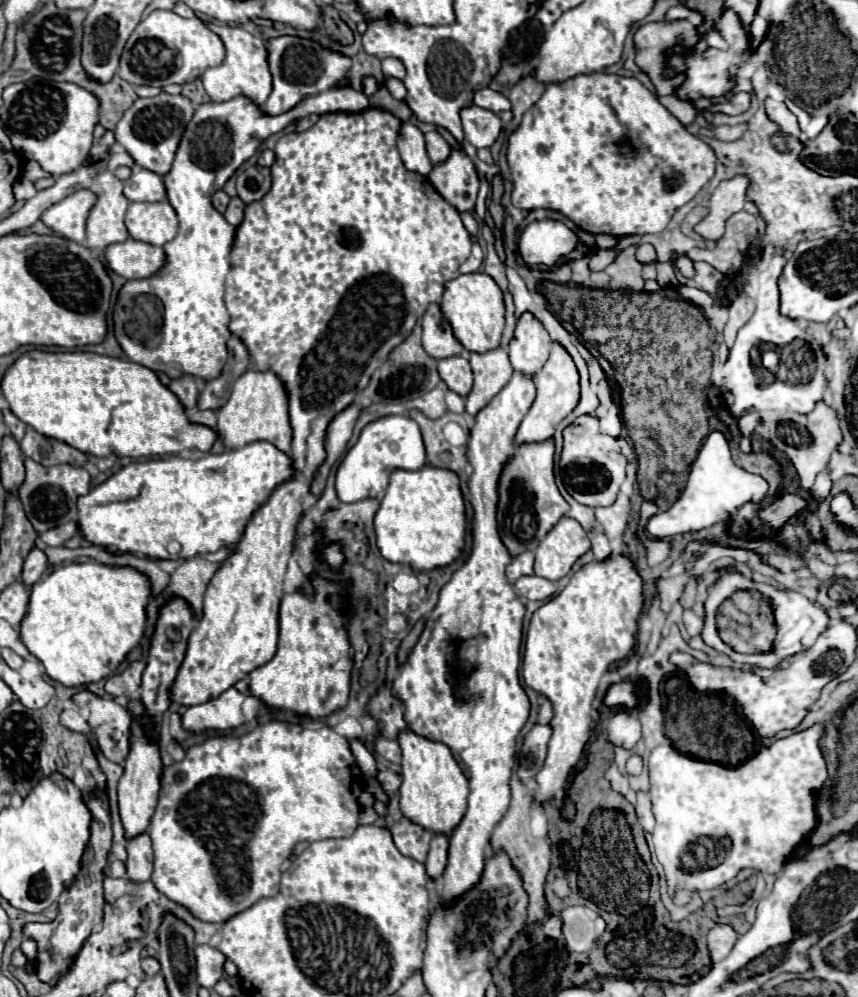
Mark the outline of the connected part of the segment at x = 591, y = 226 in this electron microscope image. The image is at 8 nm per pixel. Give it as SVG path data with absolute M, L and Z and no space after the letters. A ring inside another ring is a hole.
M606 72L589 73L589 75L575 75L563 83L549 83L543 97L535 103L535 107L525 115L519 129L515 133L511 133L509 137L509 147L507 147L507 161L509 161L509 169L513 175L513 205L519 209L551 209L551 211L559 211L565 217L569 217L575 225L579 225L583 231L597 235L597 233L607 233L607 235L615 235L615 237L625 237L625 235L645 235L645 233L661 233L667 223L671 221L675 209L679 209L681 205L685 205L687 201L691 201L695 197L695 193L713 177L715 173L715 157L713 157L713 149L701 141L699 137L691 135L655 97L655 93L651 93L643 83L639 83L635 77L621 77L621 75L613 75ZM669 171L681 171L681 183L671 187L667 185L667 177Z

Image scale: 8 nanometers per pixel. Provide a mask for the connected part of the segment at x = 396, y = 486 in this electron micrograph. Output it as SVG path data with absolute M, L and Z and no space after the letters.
M425 465L419 471L397 469L375 513L377 547L391 563L405 563L417 571L431 571L453 563L465 545L465 503L459 477L449 469Z

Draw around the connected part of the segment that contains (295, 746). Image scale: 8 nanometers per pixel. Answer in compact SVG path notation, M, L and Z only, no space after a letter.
M269 721L267 725L259 725L251 733L245 733L241 737L231 735L214 735L205 739L199 745L193 745L187 749L187 755L183 761L173 763L163 769L161 777L161 793L159 793L159 805L155 809L155 815L151 817L149 825L149 835L153 839L153 851L155 851L155 867L151 881L153 885L167 895L171 901L183 905L189 909L197 919L207 921L207 923L225 923L233 915L249 909L255 905L261 897L267 895L277 895L279 893L279 879L281 879L281 863L293 853L293 847L301 841L321 841L321 839L339 839L339 837L349 837L357 825L359 825L359 795L361 795L361 785L359 785L359 767L355 761L355 755L351 753L349 739L337 735L331 727L321 727L321 729L305 729L301 725L293 723L281 723L281 721Z

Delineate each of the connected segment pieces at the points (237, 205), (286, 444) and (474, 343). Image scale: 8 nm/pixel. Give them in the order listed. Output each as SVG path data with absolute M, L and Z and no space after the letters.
M231 197L229 207L227 207L227 211L223 213L223 215L225 215L225 219L227 219L227 223L231 223L233 227L237 227L237 225L241 223L243 209L245 209L245 203L243 203L239 197Z
M253 365L233 383L229 401L217 411L217 433L227 449L239 449L245 441L269 441L283 453L291 451L291 423L289 423L289 395L273 371L255 371Z
M471 273L459 275L453 281L445 283L445 293L441 301L441 311L445 313L447 321L451 323L455 339L469 351L469 353L487 353L497 349L501 343L501 333L505 327L505 305L503 305L503 291L487 273Z

